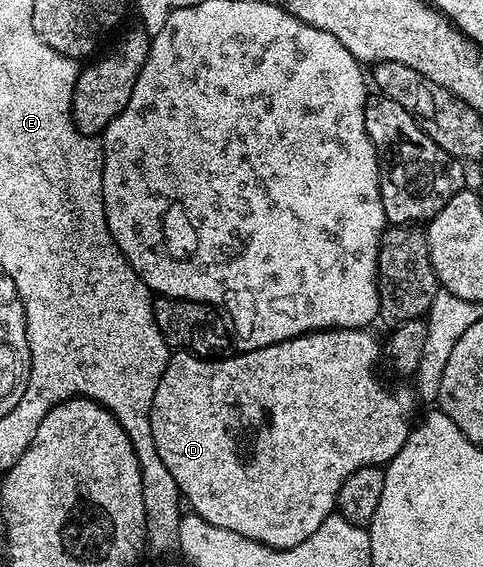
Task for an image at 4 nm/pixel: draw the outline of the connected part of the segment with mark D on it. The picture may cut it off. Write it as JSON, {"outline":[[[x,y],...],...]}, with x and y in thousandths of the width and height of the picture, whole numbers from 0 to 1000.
{"outline":[[[658,580],[652,587],[625,587],[596,601],[495,619],[484,626],[489,630],[431,633],[420,626],[362,619],[348,628],[333,675],[325,675],[325,697],[317,697],[313,713],[317,781],[325,788],[325,802],[333,802],[342,824],[350,824],[358,852],[366,852],[373,878],[385,889],[389,884],[395,889],[393,903],[424,915],[424,922],[441,922],[441,929],[466,929],[466,937],[491,937],[491,944],[507,944],[507,951],[524,951],[561,968],[615,965],[615,958],[631,958],[631,951],[640,951],[640,944],[648,944],[648,937],[656,937],[656,929],[665,929],[665,922],[673,922],[673,915],[696,903],[694,882],[706,866],[706,852],[714,852],[714,845],[723,845],[739,824],[799,822],[803,813],[818,808],[822,795],[839,788],[839,774],[861,741],[863,700],[849,684],[810,688],[785,674],[776,642],[789,637],[789,608],[783,600],[776,603],[774,591],[760,580]]]}

